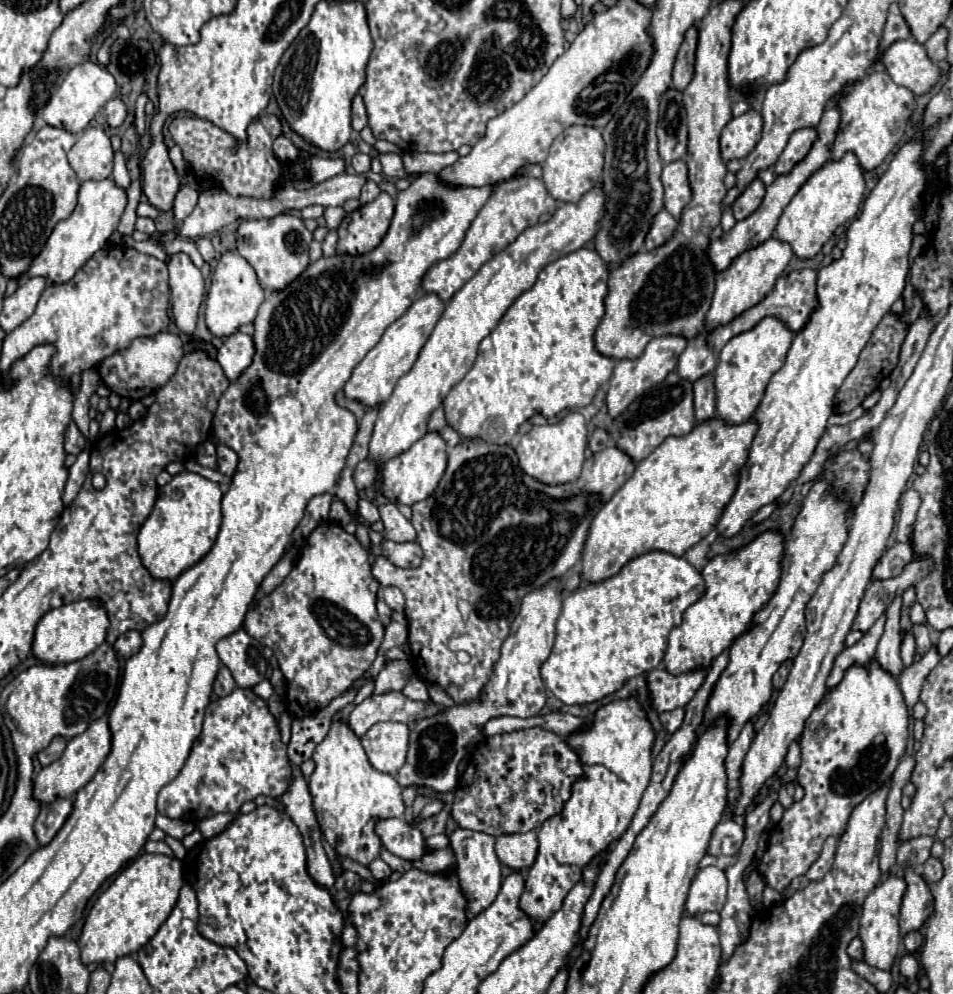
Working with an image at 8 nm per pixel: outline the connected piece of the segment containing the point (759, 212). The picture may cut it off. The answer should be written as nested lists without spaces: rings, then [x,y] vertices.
[[[836,105],[826,107],[826,111],[824,111],[820,123],[816,125],[818,137],[816,137],[816,141],[814,141],[810,153],[808,153],[802,161],[798,161],[798,165],[794,165],[794,169],[790,169],[790,173],[786,173],[786,175],[782,175],[782,177],[776,177],[774,183],[766,187],[766,195],[764,195],[762,205],[760,205],[750,217],[746,217],[746,219],[742,219],[742,221],[736,221],[736,225],[734,225],[728,233],[724,233],[720,239],[716,239],[716,241],[710,243],[710,247],[708,247],[708,257],[710,257],[712,265],[716,267],[716,271],[724,271],[724,269],[732,263],[734,257],[738,257],[738,255],[744,253],[746,249],[752,249],[752,247],[756,247],[756,245],[760,245],[760,243],[764,243],[766,239],[772,237],[772,233],[774,233],[774,229],[776,229],[776,223],[778,223],[778,219],[780,219],[784,207],[790,203],[790,199],[796,195],[796,191],[806,183],[806,179],[808,179],[814,171],[818,171],[818,169],[830,159],[830,149],[832,149],[832,145],[834,145],[834,139],[836,139],[836,133],[838,133],[838,125],[840,125],[840,109],[838,109]]]

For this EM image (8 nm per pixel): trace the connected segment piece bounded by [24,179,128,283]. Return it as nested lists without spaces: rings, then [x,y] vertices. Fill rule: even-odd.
[[[112,179],[102,181],[84,181],[78,191],[78,205],[72,215],[60,221],[52,235],[48,237],[42,253],[32,261],[28,273],[24,277],[48,277],[54,283],[66,283],[74,277],[74,273],[98,251],[106,245],[112,231],[118,227],[120,215],[124,213],[128,203],[126,191],[118,187]]]

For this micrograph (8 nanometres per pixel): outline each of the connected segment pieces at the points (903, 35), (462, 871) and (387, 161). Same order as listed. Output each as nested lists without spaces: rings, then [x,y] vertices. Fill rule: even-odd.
[[[896,3],[890,5],[888,9],[888,19],[886,19],[886,25],[884,25],[884,33],[882,33],[882,45],[878,47],[878,57],[876,61],[880,61],[882,53],[886,47],[890,47],[892,43],[900,41],[900,39],[908,39],[912,33],[910,33],[910,27],[906,25],[900,9]]]
[[[462,827],[454,829],[448,835],[450,847],[456,855],[456,867],[458,867],[456,873],[460,877],[460,885],[462,885],[466,897],[470,899],[468,901],[468,919],[482,913],[496,899],[496,895],[500,891],[502,867],[496,857],[496,851],[494,851],[494,839],[496,837],[492,837],[488,833],[478,833],[478,831],[470,831],[470,829],[462,829]]]
[[[382,153],[380,163],[382,163],[382,171],[386,177],[390,177],[390,179],[406,177],[406,171],[402,167],[402,157],[398,153]]]

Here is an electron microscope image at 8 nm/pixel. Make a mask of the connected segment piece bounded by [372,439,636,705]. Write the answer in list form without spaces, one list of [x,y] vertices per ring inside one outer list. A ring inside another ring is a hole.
[[[462,439],[454,449],[450,449],[446,473],[436,491],[426,501],[412,505],[410,521],[416,525],[416,541],[424,549],[422,563],[414,569],[400,569],[380,555],[372,565],[372,573],[382,587],[394,585],[406,597],[404,613],[408,619],[408,645],[414,671],[424,681],[440,685],[456,705],[478,701],[500,657],[500,645],[508,637],[510,623],[518,615],[520,599],[526,593],[540,589],[550,579],[564,577],[568,569],[580,561],[594,515],[600,511],[604,501],[608,501],[632,477],[634,469],[636,463],[630,455],[618,447],[606,447],[584,461],[578,481],[566,485],[542,485],[540,481],[534,481],[534,477],[522,473],[518,457],[508,445],[488,445],[482,439]],[[460,599],[472,605],[466,623],[458,611]]]

